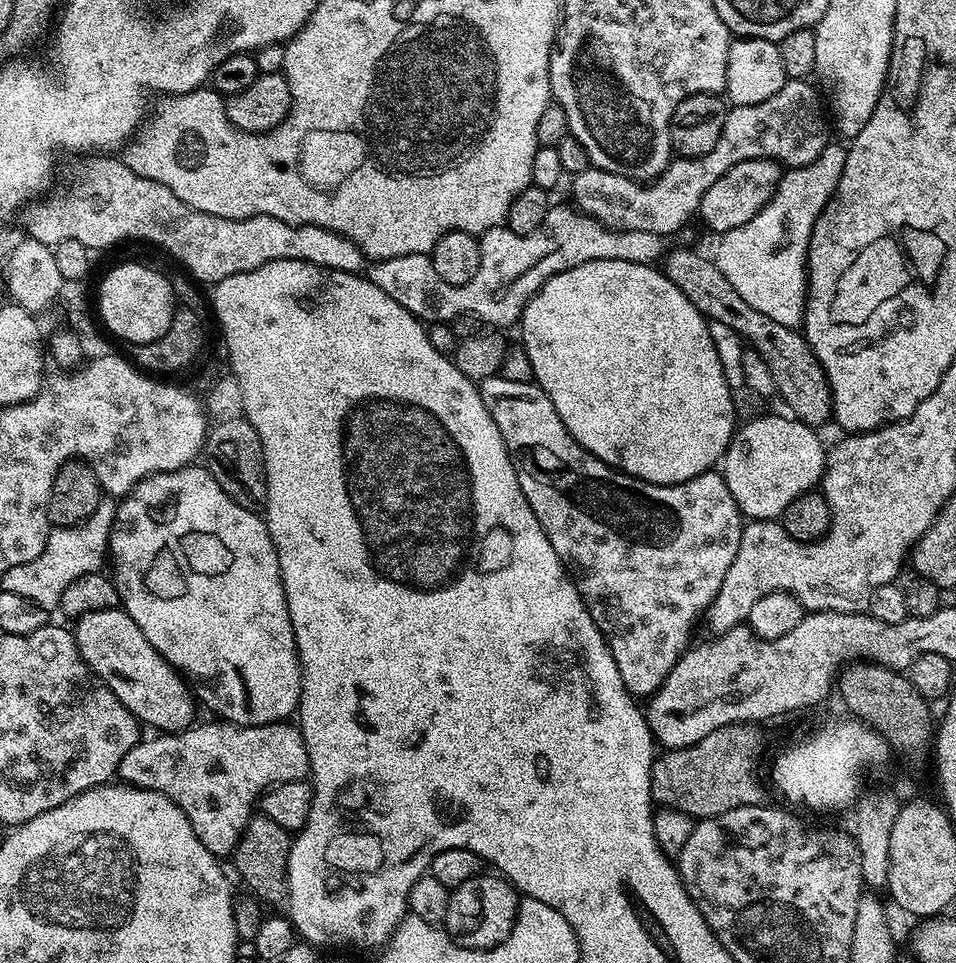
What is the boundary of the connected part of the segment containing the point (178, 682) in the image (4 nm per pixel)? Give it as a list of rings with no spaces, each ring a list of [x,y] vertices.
[[[121,607],[98,610],[94,614],[75,617],[74,624],[76,624],[76,628],[74,627],[76,645],[86,666],[90,666],[93,674],[111,690],[114,698],[118,698],[118,702],[122,702],[122,706],[126,706],[126,710],[130,710],[130,714],[136,716],[141,725],[148,727],[149,724],[152,730],[160,734],[182,732],[186,728],[193,727],[197,719],[195,716],[198,701],[191,687],[171,664],[164,661],[162,654],[158,654],[158,650],[154,650],[154,646],[146,642],[146,634],[138,630],[138,622],[134,622],[134,618],[130,618],[128,612]]]

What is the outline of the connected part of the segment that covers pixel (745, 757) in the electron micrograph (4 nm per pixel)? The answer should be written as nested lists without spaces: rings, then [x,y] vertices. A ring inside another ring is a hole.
[[[748,722],[727,724],[706,734],[706,738],[702,738],[702,742],[694,742],[694,746],[661,751],[652,762],[653,801],[660,808],[684,812],[697,821],[721,816],[747,804],[764,804],[764,788],[760,785],[759,774],[756,773],[756,763],[760,760],[760,732],[756,728],[759,727]]]

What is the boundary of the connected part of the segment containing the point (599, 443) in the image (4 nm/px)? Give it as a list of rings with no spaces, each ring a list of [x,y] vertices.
[[[595,260],[574,266],[574,270],[554,274],[554,278],[547,280],[530,298],[530,302],[526,302],[518,321],[519,328],[519,343],[530,358],[533,381],[548,395],[550,402],[554,402],[554,410],[558,418],[562,418],[568,433],[603,464],[651,484],[681,484],[698,474],[713,471],[723,461],[728,444],[738,428],[738,421],[732,388],[728,385],[716,340],[712,337],[713,329],[694,302],[690,302],[690,298],[686,298],[686,294],[682,294],[682,290],[678,290],[678,286],[674,286],[674,282],[670,282],[659,267],[625,260]]]

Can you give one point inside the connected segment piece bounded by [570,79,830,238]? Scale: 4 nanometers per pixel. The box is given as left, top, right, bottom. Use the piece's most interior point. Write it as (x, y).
(791, 127)

